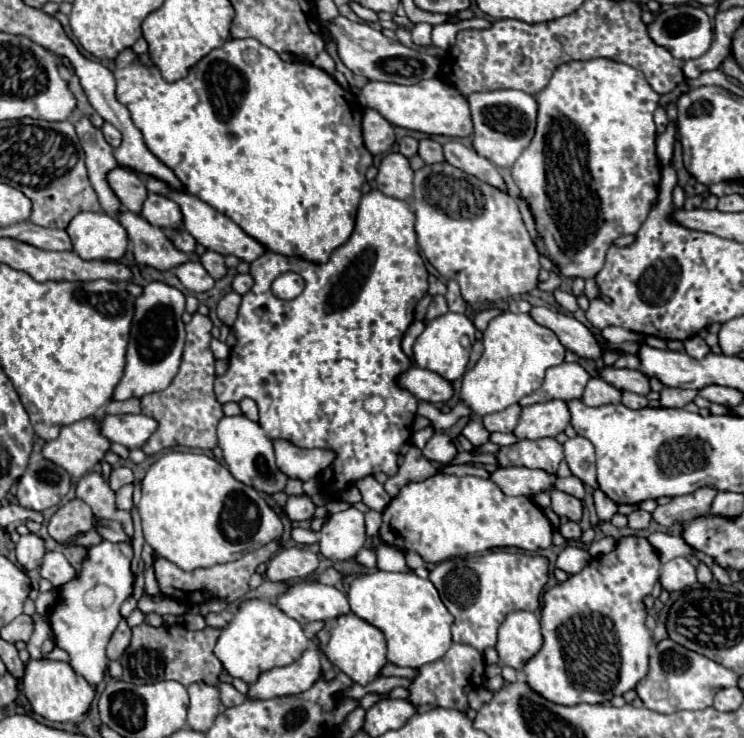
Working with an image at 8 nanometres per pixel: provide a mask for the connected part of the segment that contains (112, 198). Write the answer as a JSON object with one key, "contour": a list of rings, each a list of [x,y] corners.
{"contour":[[[80,116],[74,122],[74,126],[76,126],[76,134],[84,146],[88,176],[90,176],[90,182],[100,198],[100,204],[106,212],[116,214],[122,206],[106,182],[106,174],[118,166],[114,152],[112,152],[112,146],[106,142],[102,130],[92,126],[92,122],[88,122],[88,118]]]}

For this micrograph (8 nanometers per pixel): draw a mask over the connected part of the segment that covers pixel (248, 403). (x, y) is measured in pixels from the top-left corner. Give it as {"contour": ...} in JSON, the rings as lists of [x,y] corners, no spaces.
{"contour":[[[249,398],[243,399],[239,403],[239,407],[240,407],[242,413],[247,418],[249,418],[250,420],[252,420],[254,422],[258,422],[258,420],[259,420],[258,408],[256,406],[256,403],[252,399],[249,399]]]}

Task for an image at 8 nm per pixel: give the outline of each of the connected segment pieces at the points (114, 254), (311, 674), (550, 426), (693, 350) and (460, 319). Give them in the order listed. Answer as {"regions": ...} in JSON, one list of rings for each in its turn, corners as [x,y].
{"regions":[[[[80,212],[66,228],[72,250],[84,260],[116,262],[124,256],[128,236],[122,224],[108,214]]],[[[308,648],[300,660],[264,672],[256,684],[250,686],[248,696],[268,700],[276,696],[292,696],[310,690],[322,678],[322,658],[316,648]]],[[[550,400],[542,404],[532,404],[522,408],[520,420],[514,428],[514,436],[518,440],[538,440],[538,438],[554,438],[564,432],[570,422],[570,414],[566,402]]],[[[692,336],[692,338],[684,340],[684,350],[686,350],[692,358],[696,358],[696,360],[704,358],[704,356],[710,352],[710,348],[708,348],[708,344],[704,342],[702,336]]],[[[448,312],[448,314],[440,316],[440,318],[436,318],[436,320],[430,320],[430,322],[426,322],[426,330],[418,336],[418,340],[414,344],[414,362],[420,368],[432,370],[432,372],[444,376],[446,380],[454,382],[466,370],[472,344],[476,340],[474,334],[476,334],[476,328],[472,324],[472,320],[468,316],[464,316],[464,314]]]]}

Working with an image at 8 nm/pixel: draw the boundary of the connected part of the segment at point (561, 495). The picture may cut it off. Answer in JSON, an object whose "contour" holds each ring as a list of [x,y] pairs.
{"contour":[[[552,490],[552,510],[558,514],[558,516],[564,516],[572,522],[580,522],[582,520],[582,514],[584,514],[584,508],[582,508],[582,502],[566,492],[558,492],[558,490]]]}

